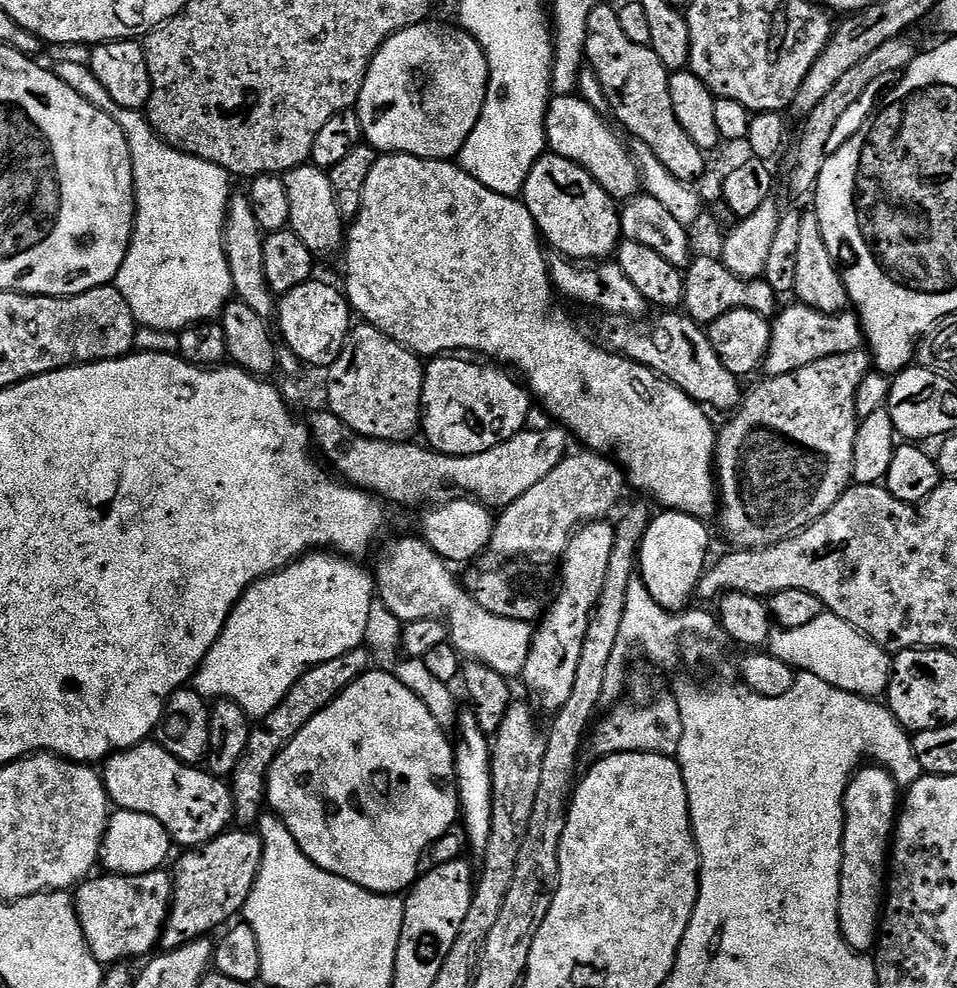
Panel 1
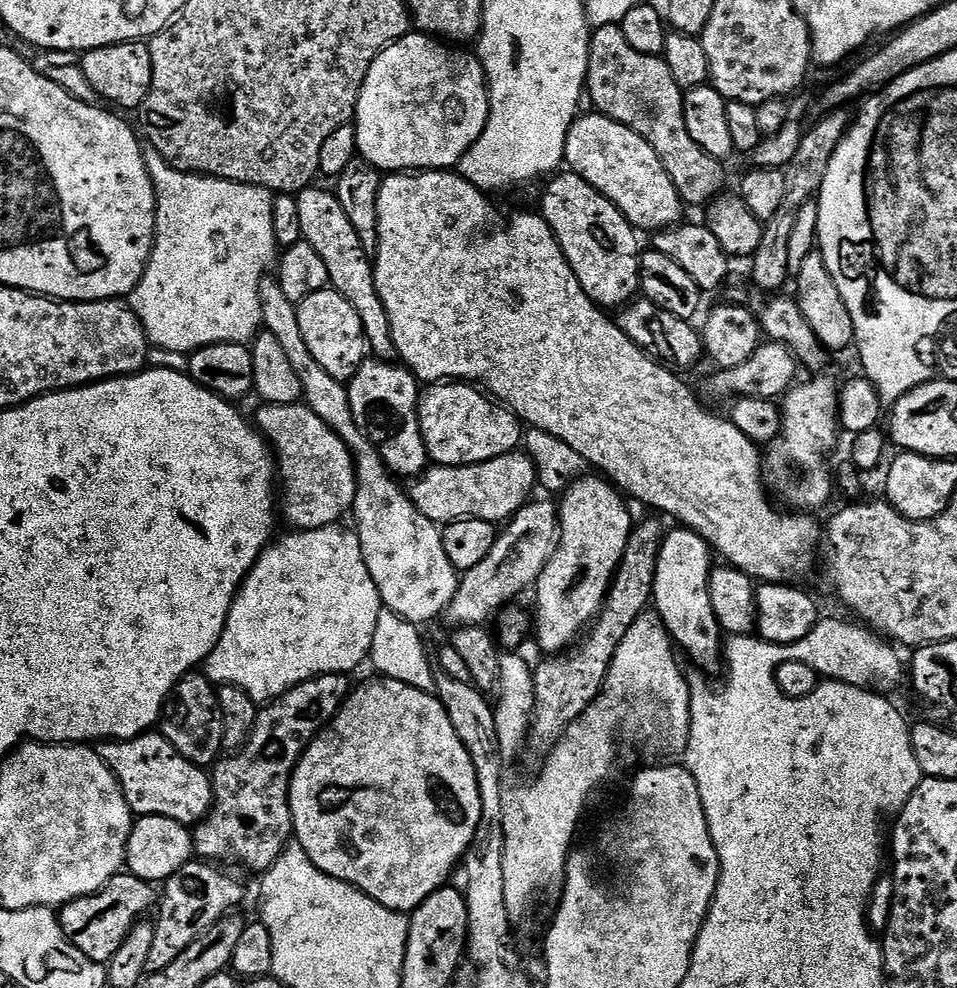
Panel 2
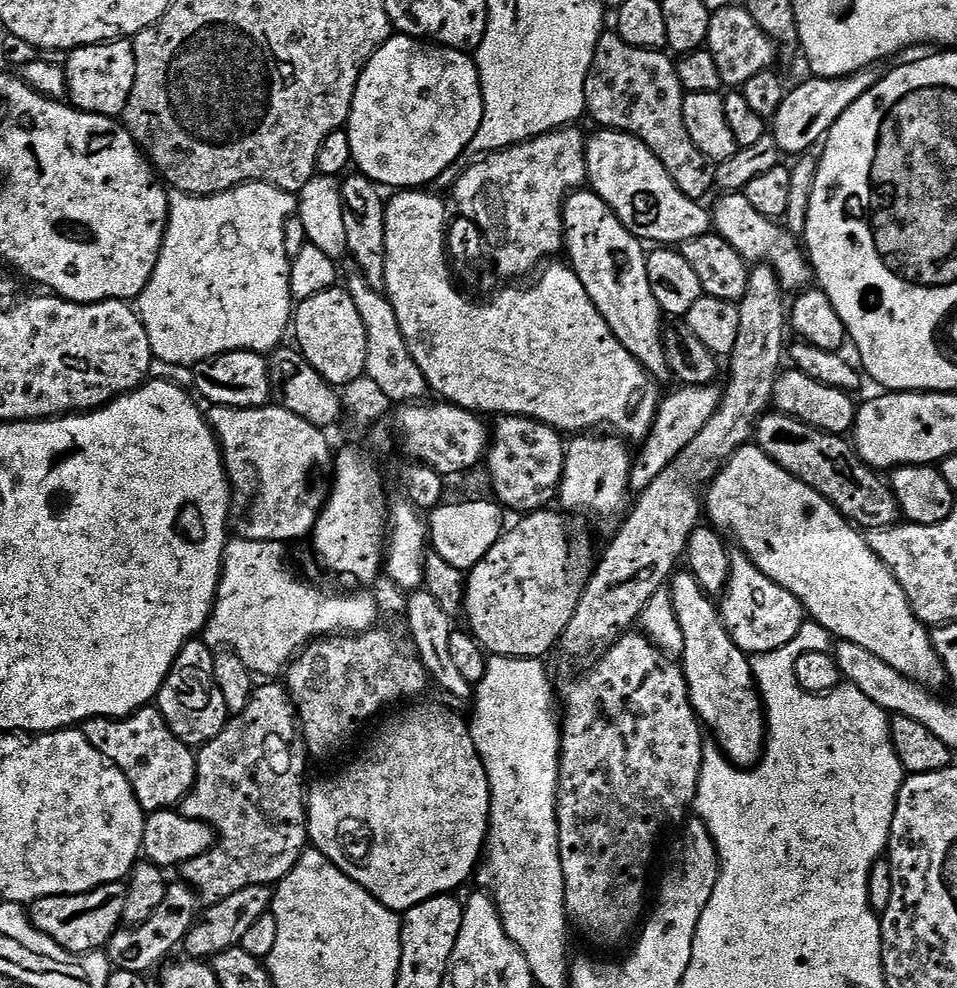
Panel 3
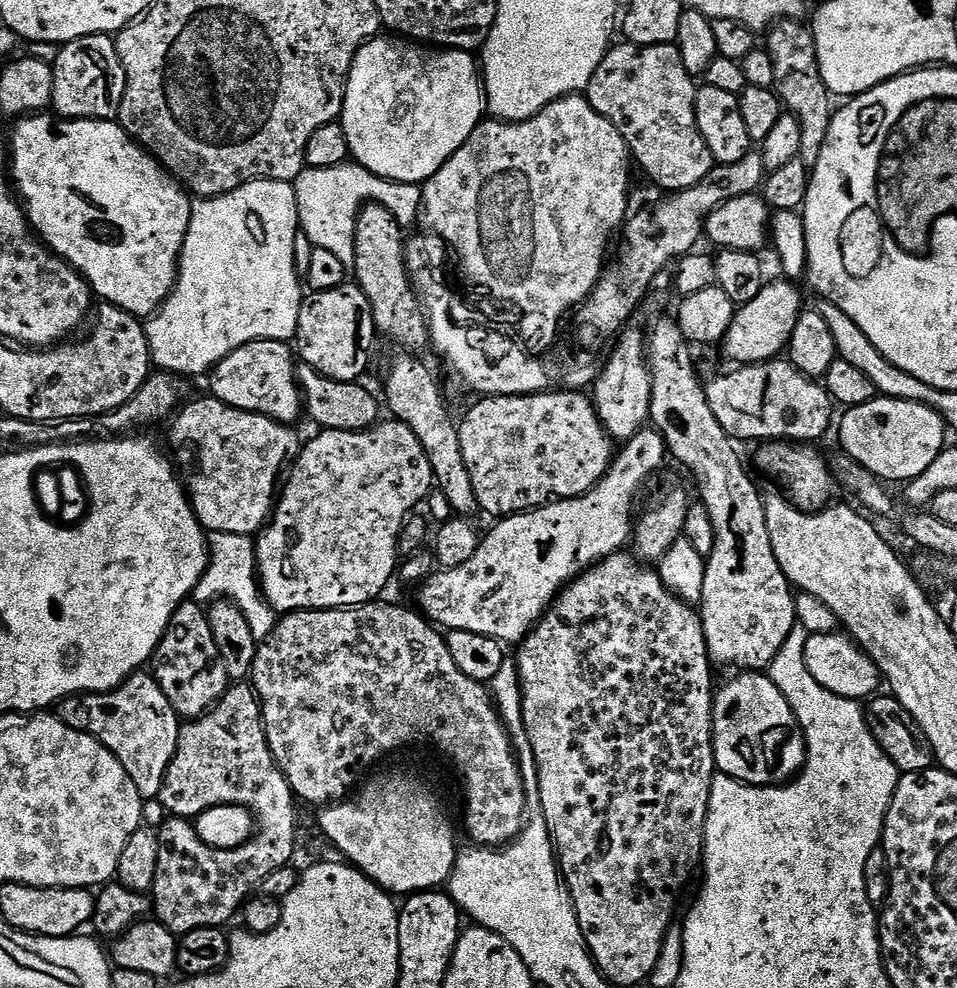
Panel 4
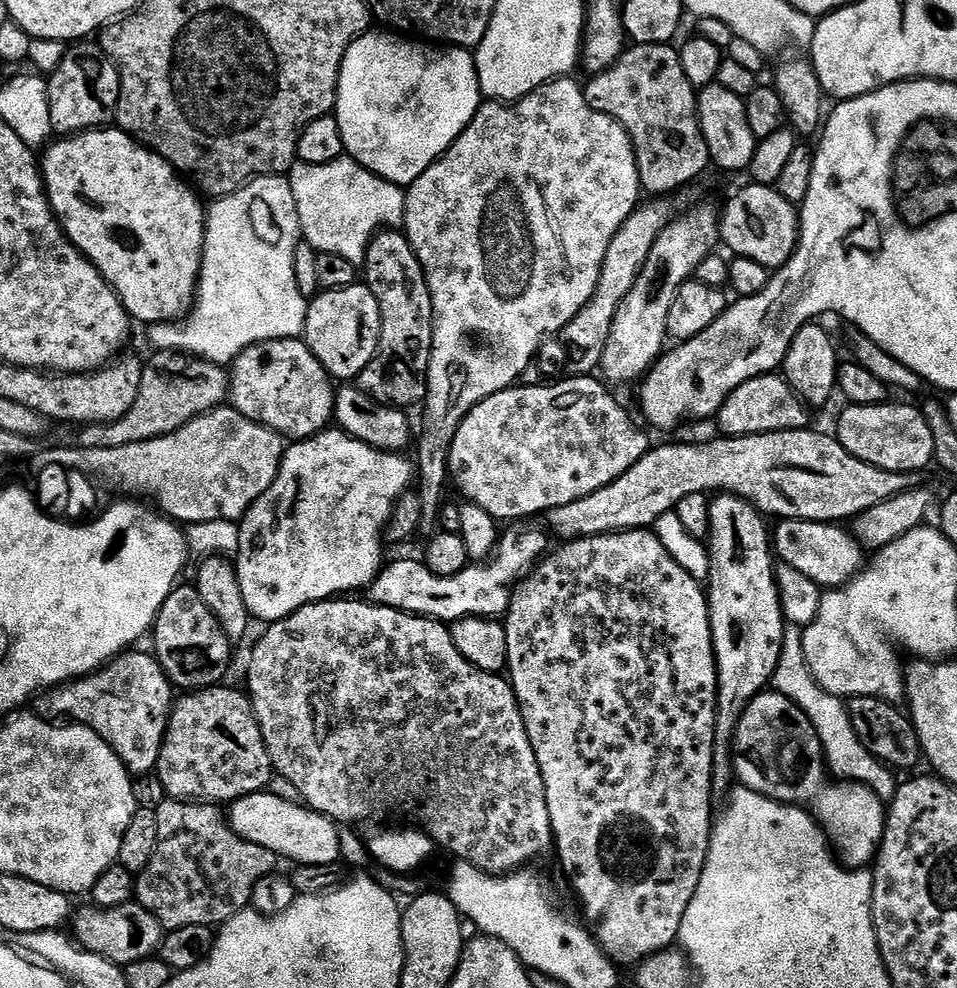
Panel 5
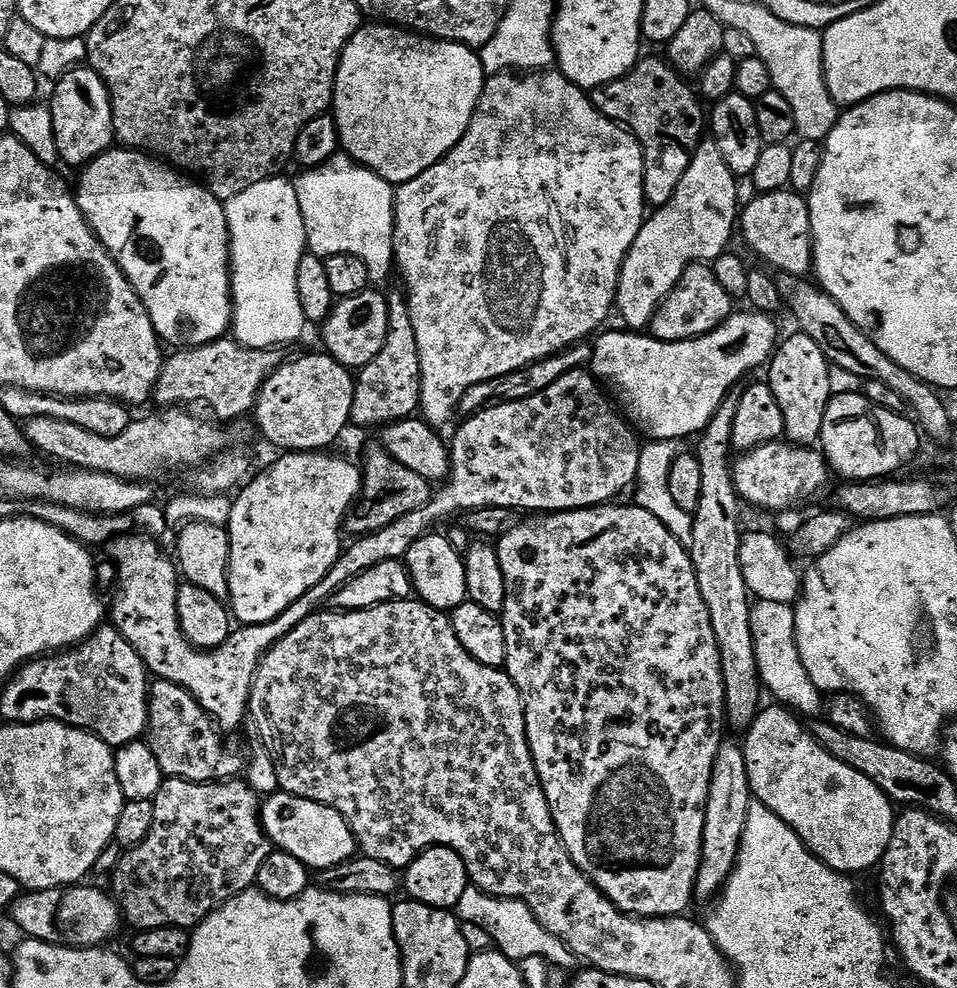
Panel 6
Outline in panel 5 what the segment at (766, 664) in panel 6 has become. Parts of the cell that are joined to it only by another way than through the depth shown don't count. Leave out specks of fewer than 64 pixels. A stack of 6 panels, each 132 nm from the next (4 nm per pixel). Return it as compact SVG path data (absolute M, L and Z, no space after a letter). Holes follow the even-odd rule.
M785 627L782 654L778 658L778 666L772 676L771 687L793 700L804 711L806 718L810 718L814 730L820 735L820 744L824 748L824 755L833 777L867 784L868 787L877 789L884 798L890 798L895 794L898 780L892 777L895 775L888 765L881 764L870 754L870 750L866 750L866 746L862 746L862 742L858 742L858 736L854 734L854 728L850 726L845 701L827 692L812 676L802 650L802 632L799 627Z

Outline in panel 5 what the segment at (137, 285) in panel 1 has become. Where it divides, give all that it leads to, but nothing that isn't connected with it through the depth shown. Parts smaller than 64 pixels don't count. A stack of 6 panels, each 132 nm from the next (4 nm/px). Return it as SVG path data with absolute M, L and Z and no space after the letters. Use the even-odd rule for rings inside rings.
M287 175L257 176L256 179L239 188L234 194L213 199L207 205L204 217L204 257L200 263L200 283L196 286L194 307L187 313L183 322L151 325L147 329L148 336L152 339L153 345L151 347L156 350L186 352L190 356L198 356L202 360L209 360L212 364L228 366L231 365L238 354L242 354L242 350L246 350L250 346L261 344L267 340L291 340L299 337L304 330L309 306L309 301L302 294L302 290L298 290L298 282L294 282L294 250L301 242L298 206L294 206L294 190L290 190L290 182Z

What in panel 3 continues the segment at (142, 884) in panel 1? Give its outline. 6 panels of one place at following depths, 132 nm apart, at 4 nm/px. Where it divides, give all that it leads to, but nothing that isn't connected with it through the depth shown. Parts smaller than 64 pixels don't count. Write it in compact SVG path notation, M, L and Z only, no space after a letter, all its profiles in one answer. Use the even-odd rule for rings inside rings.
M123 883L103 884L82 894L38 898L28 909L28 919L67 952L99 952L121 927L126 906L127 887Z

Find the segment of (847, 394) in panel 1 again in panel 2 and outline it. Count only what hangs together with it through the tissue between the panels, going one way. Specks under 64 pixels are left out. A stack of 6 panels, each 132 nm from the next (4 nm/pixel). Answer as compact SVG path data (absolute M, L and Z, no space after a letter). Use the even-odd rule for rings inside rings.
M817 375L785 393L780 406L780 430L762 452L762 475L767 491L777 501L780 499L785 509L800 514L815 513L815 508L822 507L834 493L834 472L828 469L828 455L840 432L840 384L828 375Z

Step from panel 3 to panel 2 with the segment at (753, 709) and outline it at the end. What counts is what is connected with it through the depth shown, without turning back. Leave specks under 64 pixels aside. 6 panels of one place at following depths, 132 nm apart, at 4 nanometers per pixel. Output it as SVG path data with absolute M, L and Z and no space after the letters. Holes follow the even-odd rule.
M683 526L677 527L675 530L677 532L670 533L669 531L667 535L663 537L661 542L660 553L657 556L657 570L653 582L651 603L654 605L656 613L662 618L664 625L667 626L668 632L671 634L673 641L675 641L681 649L684 647L685 650L688 651L689 658L696 664L712 664L715 660L719 661L722 656L722 633L720 631L718 618L714 618L714 606L710 606L710 586L708 585L708 577L711 576L714 567L714 561L708 557L708 552L710 553L710 545L707 544L698 533L689 532L688 529Z

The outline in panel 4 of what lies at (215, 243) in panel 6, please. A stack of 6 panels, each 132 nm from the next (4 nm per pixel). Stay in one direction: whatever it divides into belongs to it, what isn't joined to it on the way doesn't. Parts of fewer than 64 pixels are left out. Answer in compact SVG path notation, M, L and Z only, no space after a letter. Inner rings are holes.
M31 114L15 124L10 139L10 180L28 213L33 233L48 245L53 256L61 256L75 268L103 303L115 304L137 318L151 317L176 287L180 251L192 217L189 193L119 123Z

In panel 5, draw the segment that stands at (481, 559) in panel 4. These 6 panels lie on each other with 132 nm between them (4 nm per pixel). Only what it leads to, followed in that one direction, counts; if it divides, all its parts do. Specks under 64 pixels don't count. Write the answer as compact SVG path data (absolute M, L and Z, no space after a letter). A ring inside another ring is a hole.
M537 530L537 532L507 532L505 531L503 535L501 535L497 545L496 551L494 555L485 563L483 566L469 566L461 570L458 574L454 574L453 576L439 576L438 574L434 574L428 568L427 564L418 561L418 560L409 560L407 558L396 558L396 561L393 564L385 563L383 567L381 567L380 571L376 573L376 576L372 580L371 584L368 585L366 589L366 596L371 603L382 607L382 608L397 608L400 612L410 612L414 616L431 616L433 620L439 620L441 622L451 622L453 620L461 620L462 618L466 618L467 616L486 616L489 618L500 618L505 615L508 611L508 604L512 601L512 590L516 587L518 581L533 567L533 564L536 561L539 561L541 557L545 555L549 551L550 545L549 537L545 535L543 531Z

